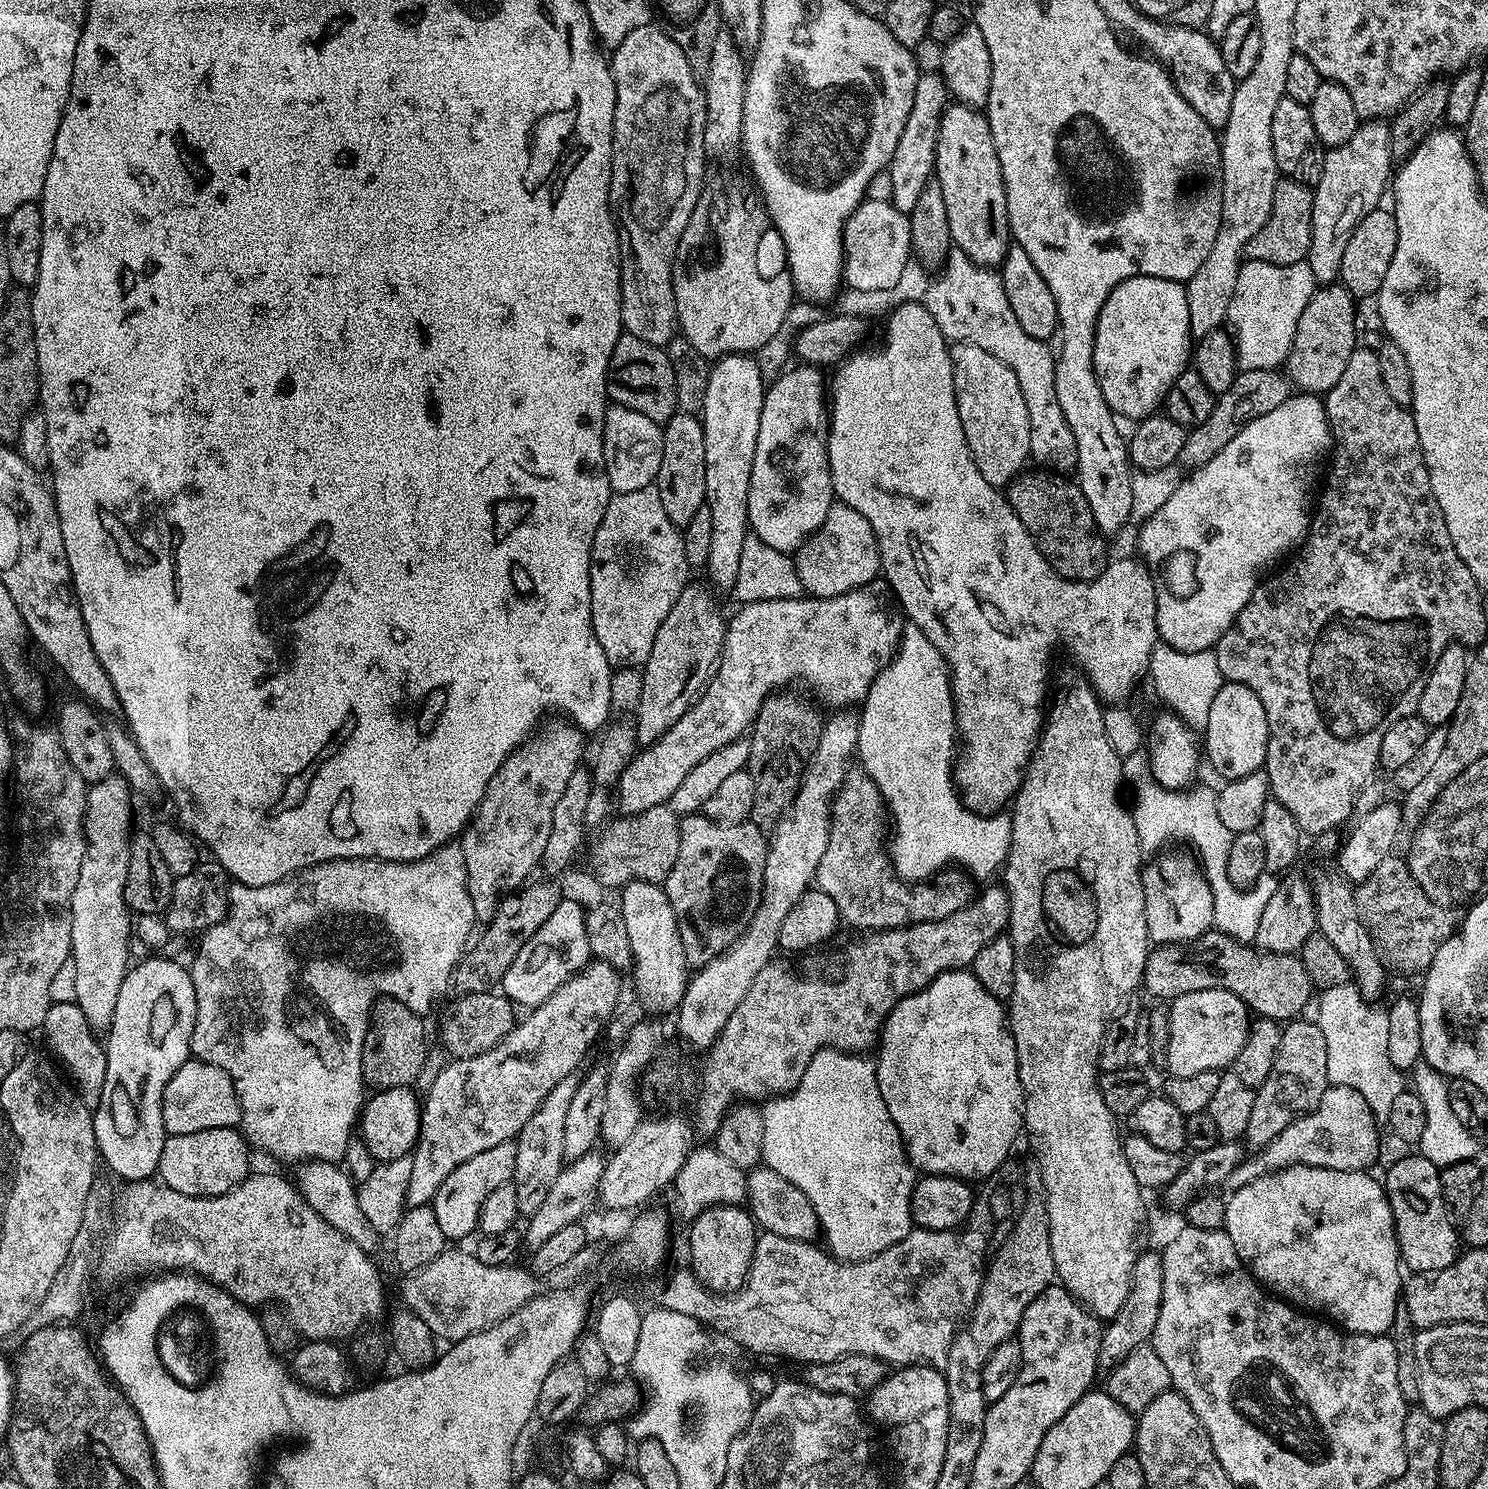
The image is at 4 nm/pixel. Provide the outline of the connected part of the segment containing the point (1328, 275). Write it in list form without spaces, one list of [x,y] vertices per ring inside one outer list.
[[[1383,119],[1361,122],[1358,130],[1350,134],[1350,142],[1342,142],[1342,146],[1325,151],[1322,174],[1314,185],[1312,194],[1312,241],[1306,257],[1317,285],[1335,284],[1339,281],[1346,242],[1350,242],[1350,234],[1354,234],[1358,222],[1362,222],[1366,214],[1381,207],[1383,200],[1380,199],[1384,192],[1386,196],[1393,172],[1390,127]]]

